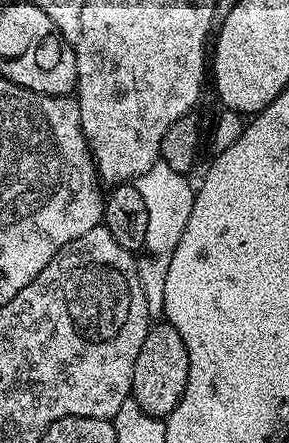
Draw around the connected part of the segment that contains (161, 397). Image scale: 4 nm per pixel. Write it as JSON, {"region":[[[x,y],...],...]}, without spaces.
{"region":[[[167,321],[157,322],[150,326],[143,349],[139,349],[139,357],[135,357],[131,398],[139,405],[139,409],[143,409],[143,413],[164,420],[179,405],[187,389],[189,358],[187,345],[183,345],[183,337],[179,337],[179,329]]]}

